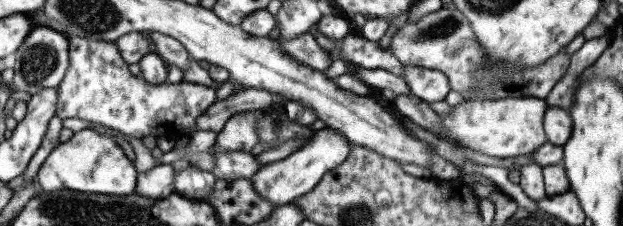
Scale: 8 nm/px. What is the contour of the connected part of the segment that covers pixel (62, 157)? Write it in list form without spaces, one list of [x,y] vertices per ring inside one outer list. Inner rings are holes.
[[[90,128],[74,132],[65,142],[50,151],[35,175],[44,191],[80,191],[102,195],[128,195],[136,187],[136,172],[124,152],[108,136],[102,136]]]

